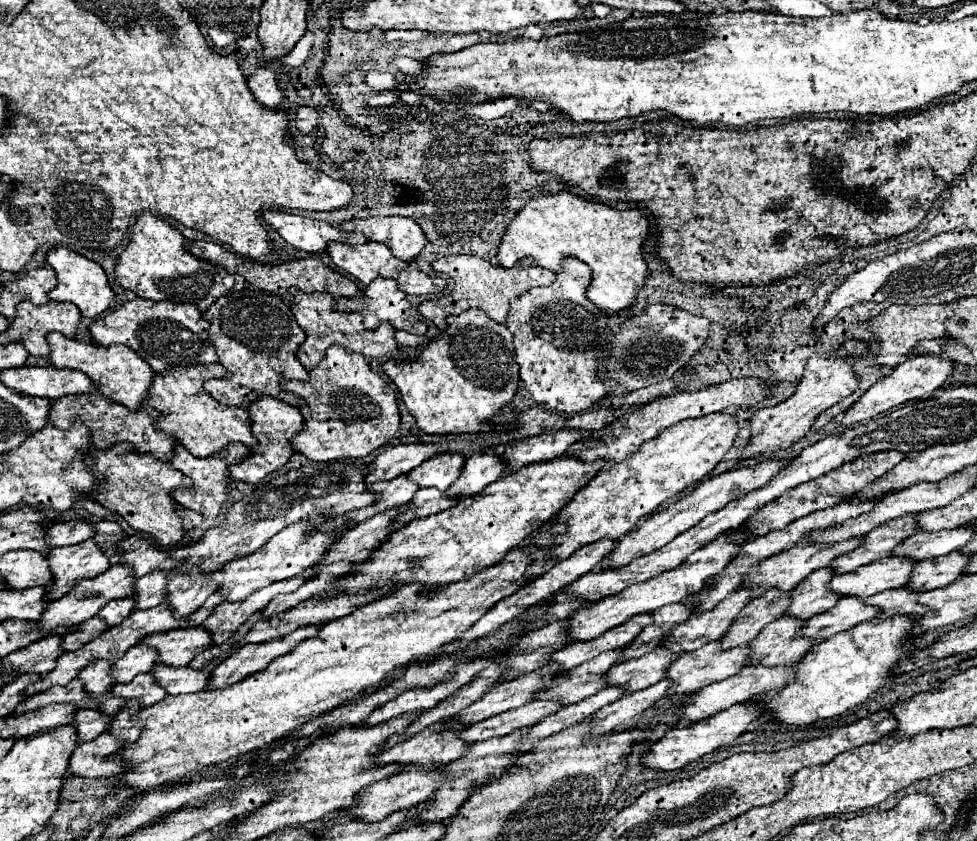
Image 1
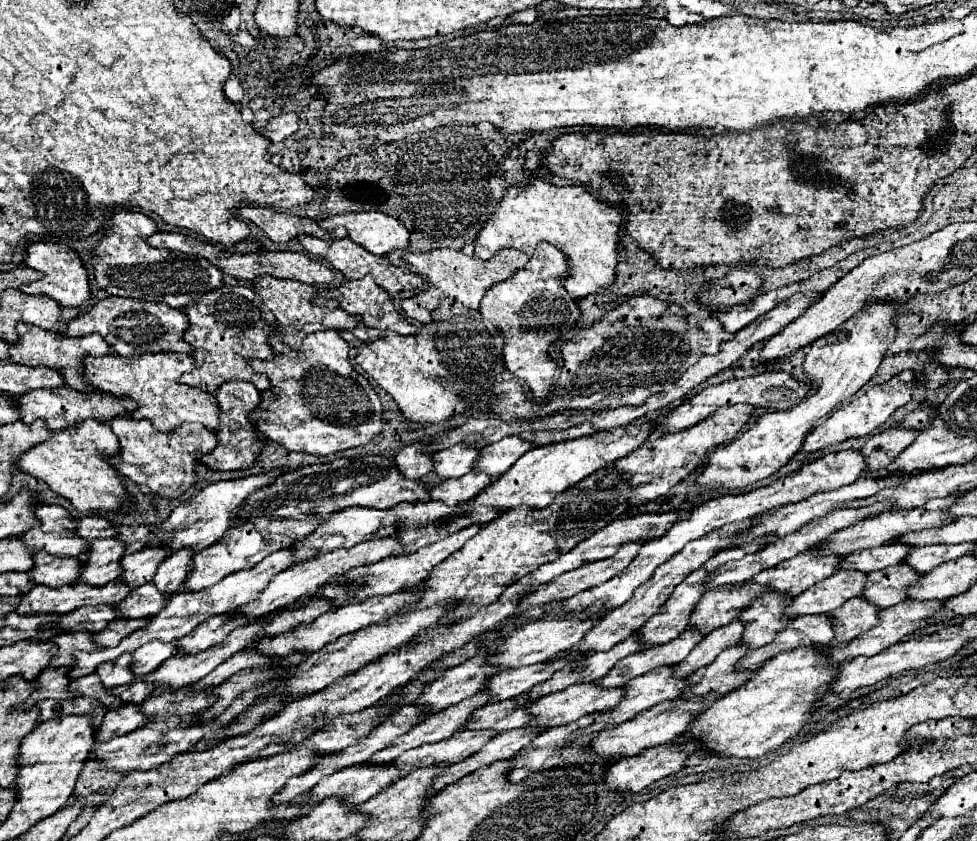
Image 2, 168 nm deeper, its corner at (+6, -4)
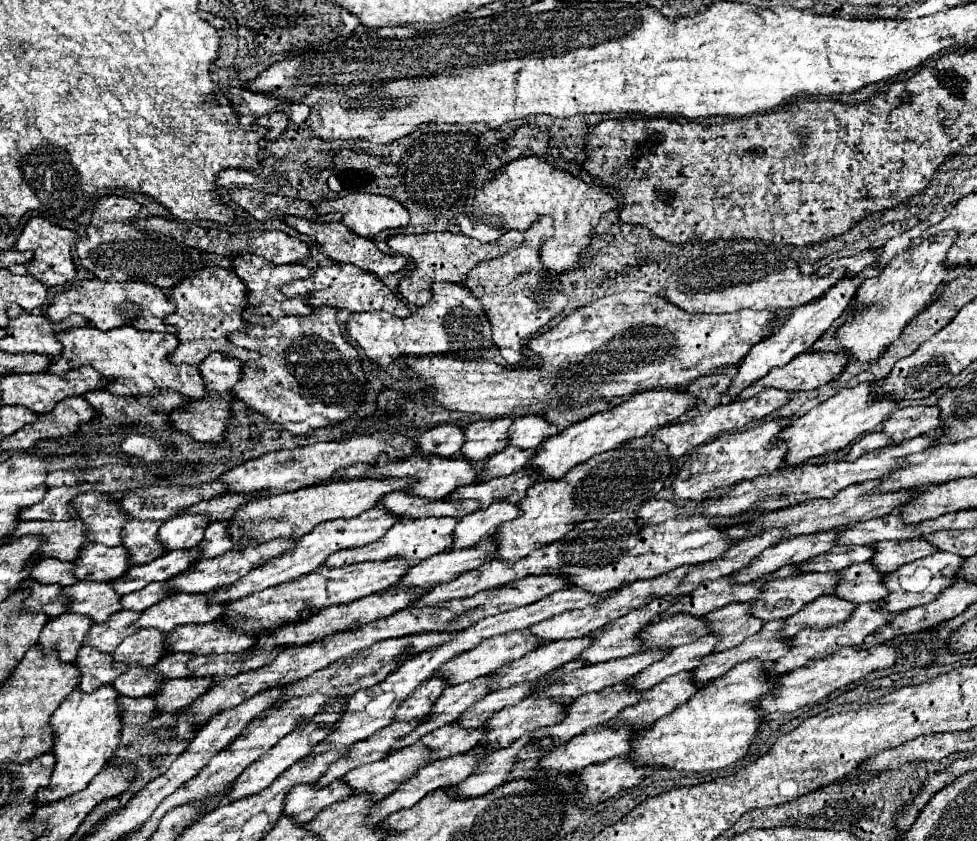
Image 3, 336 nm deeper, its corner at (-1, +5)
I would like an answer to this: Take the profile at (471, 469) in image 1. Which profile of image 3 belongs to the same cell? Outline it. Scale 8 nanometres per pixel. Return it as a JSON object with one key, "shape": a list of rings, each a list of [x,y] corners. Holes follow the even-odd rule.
{"shape":[[[524,415],[516,417],[512,427],[508,429],[508,445],[514,445],[518,449],[534,449],[544,439],[556,435],[558,429],[544,421],[540,415]]]}

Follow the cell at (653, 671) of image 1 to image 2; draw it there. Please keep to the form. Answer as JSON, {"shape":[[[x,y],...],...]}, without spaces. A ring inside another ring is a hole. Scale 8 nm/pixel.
{"shape":[[[573,684],[561,692],[553,692],[553,694],[547,694],[547,696],[541,696],[539,700],[535,700],[531,706],[529,706],[529,712],[531,712],[531,722],[529,726],[533,724],[541,724],[541,728],[553,728],[553,726],[565,726],[569,722],[575,722],[579,720],[581,716],[587,716],[587,714],[593,714],[593,712],[605,712],[605,710],[611,710],[619,704],[619,700],[623,698],[623,688],[599,688],[597,684]]]}

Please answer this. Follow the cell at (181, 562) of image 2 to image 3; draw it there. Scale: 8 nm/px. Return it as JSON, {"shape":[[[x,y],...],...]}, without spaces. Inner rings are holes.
{"shape":[[[228,521],[210,523],[204,531],[204,539],[198,545],[198,559],[212,559],[232,549],[232,541],[228,539]]]}

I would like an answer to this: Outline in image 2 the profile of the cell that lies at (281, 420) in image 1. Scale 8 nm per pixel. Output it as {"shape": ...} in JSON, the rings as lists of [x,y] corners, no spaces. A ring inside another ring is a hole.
{"shape":[[[227,380],[215,392],[217,404],[221,408],[221,424],[213,430],[217,436],[217,448],[205,456],[201,456],[203,464],[211,470],[245,470],[255,462],[255,456],[261,452],[263,444],[259,442],[259,434],[255,426],[249,422],[249,414],[259,406],[261,396],[251,382],[245,380]]]}

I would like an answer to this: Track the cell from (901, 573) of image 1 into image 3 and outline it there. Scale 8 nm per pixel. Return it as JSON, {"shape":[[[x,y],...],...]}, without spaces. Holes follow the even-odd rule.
{"shape":[[[830,571],[830,573],[808,573],[808,575],[800,575],[800,579],[778,579],[776,583],[768,583],[768,591],[764,591],[764,597],[754,601],[756,603],[756,617],[762,621],[786,619],[786,617],[794,615],[796,611],[804,609],[814,599],[832,593],[840,585],[840,581],[842,581],[840,573]]]}

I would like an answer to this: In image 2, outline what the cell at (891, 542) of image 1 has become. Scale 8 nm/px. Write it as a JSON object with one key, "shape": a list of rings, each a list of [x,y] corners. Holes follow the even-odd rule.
{"shape":[[[801,552],[801,556],[793,556],[777,564],[777,568],[769,568],[759,572],[755,578],[749,578],[757,584],[769,584],[769,592],[785,592],[787,596],[799,596],[803,590],[813,584],[829,578],[839,570],[841,556],[829,554],[813,554]]]}

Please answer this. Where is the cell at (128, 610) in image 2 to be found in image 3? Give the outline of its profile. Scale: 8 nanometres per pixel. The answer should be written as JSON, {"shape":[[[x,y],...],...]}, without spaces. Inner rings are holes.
{"shape":[[[266,543],[264,547],[252,547],[252,551],[248,551],[248,555],[236,555],[234,551],[228,551],[216,559],[202,559],[200,563],[192,563],[190,569],[174,575],[168,581],[168,585],[176,593],[186,593],[186,595],[208,593],[208,591],[214,591],[216,587],[224,587],[224,585],[240,579],[240,575],[246,575],[256,563],[264,563],[264,559],[272,559],[272,555],[280,555],[280,551],[284,551],[284,547],[292,547],[292,543]]]}

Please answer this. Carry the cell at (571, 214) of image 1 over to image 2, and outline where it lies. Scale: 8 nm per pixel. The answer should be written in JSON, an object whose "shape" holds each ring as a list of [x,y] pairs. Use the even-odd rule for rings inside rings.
{"shape":[[[543,180],[519,186],[511,184],[491,218],[477,232],[473,250],[481,260],[489,260],[503,248],[517,248],[531,256],[539,242],[549,242],[569,260],[569,280],[565,280],[565,290],[573,298],[581,298],[613,284],[621,218],[617,206],[597,200],[583,186],[553,186]]]}

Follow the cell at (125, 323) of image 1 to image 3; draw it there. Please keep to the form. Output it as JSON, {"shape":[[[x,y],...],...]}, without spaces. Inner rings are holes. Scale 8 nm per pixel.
{"shape":[[[76,281],[70,287],[62,289],[56,299],[52,299],[46,315],[52,321],[62,321],[74,313],[88,319],[94,327],[100,331],[110,331],[114,327],[130,325],[138,331],[160,331],[160,333],[172,333],[176,335],[174,325],[166,325],[164,319],[176,311],[174,301],[156,285],[148,285],[142,281],[126,281],[126,283],[114,283],[114,281]]]}

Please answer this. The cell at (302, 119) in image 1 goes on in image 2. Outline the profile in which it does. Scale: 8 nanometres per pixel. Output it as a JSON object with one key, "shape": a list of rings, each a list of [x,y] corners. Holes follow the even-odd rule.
{"shape":[[[289,112],[289,114],[281,114],[281,116],[275,116],[271,120],[267,120],[259,132],[263,136],[267,136],[273,144],[289,138],[293,132],[297,132],[297,126],[299,126],[299,118],[295,112]]]}

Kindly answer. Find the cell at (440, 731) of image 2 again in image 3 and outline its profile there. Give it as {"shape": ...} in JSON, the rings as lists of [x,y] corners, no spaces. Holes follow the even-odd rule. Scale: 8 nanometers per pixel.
{"shape":[[[424,719],[418,721],[396,721],[388,727],[384,727],[384,731],[378,731],[376,735],[356,743],[356,747],[352,747],[352,751],[348,751],[348,755],[344,755],[344,759],[338,759],[336,763],[332,763],[332,767],[328,767],[328,773],[324,773],[324,777],[320,777],[316,783],[330,783],[332,779],[344,777],[352,767],[364,765],[364,763],[374,763],[380,761],[384,755],[388,755],[390,747],[402,739],[404,735],[408,735],[410,731],[416,729],[416,725],[420,725]]]}

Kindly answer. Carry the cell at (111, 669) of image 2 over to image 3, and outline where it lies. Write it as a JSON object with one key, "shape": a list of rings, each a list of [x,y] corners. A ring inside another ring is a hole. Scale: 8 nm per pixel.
{"shape":[[[144,629],[124,639],[112,655],[114,661],[124,663],[126,667],[150,667],[156,659],[160,659],[160,653],[164,653],[164,633]]]}

